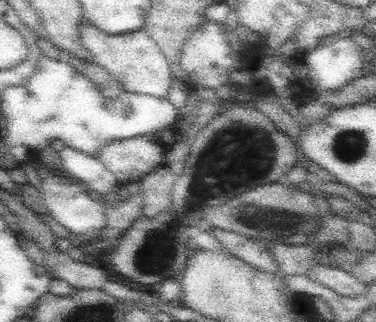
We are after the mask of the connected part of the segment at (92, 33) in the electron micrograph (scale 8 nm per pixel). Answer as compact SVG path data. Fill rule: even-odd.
M82 22L80 24L80 38L82 46L90 52L92 62L106 70L126 92L126 94L144 94L154 98L168 98L170 82L174 80L170 74L170 68L164 60L164 54L160 46L146 34L146 30L136 30L132 34L112 36L102 30L98 30L94 24Z

